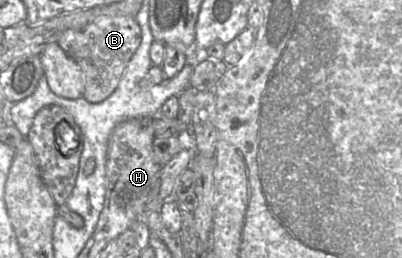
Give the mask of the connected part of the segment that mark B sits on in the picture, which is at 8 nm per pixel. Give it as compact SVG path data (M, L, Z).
M101 16L82 29L64 31L57 44L77 62L83 72L82 97L91 103L98 103L114 92L141 40L141 28L134 17Z

